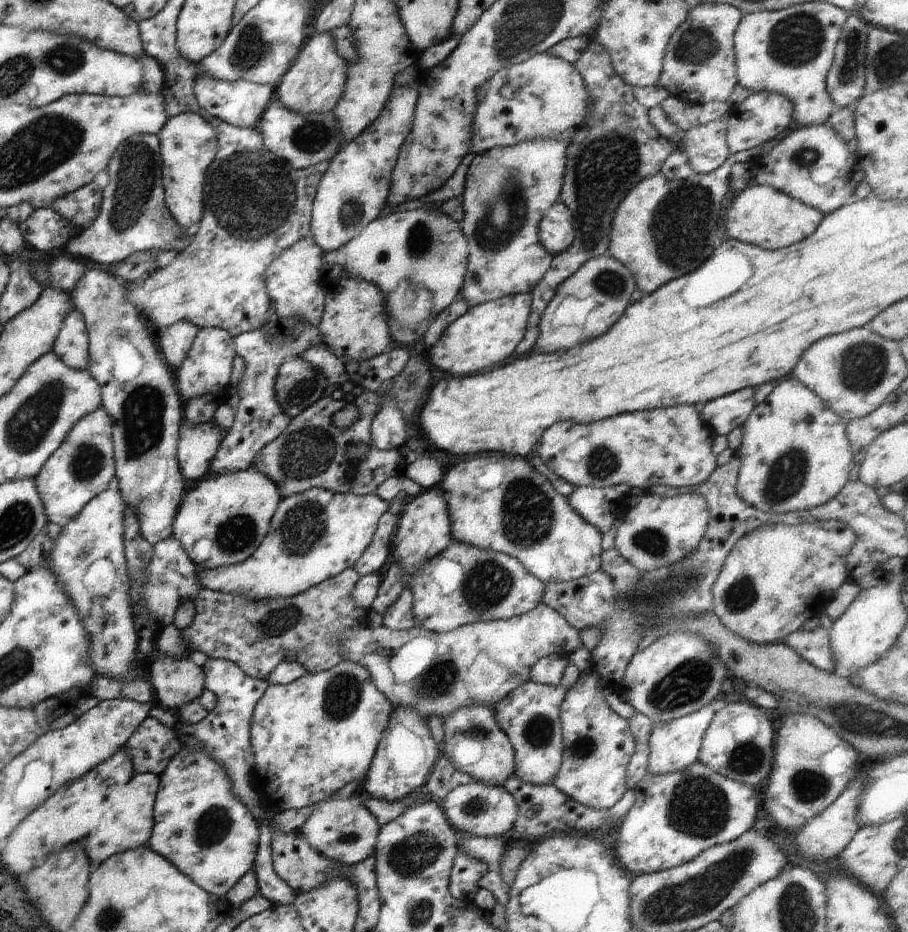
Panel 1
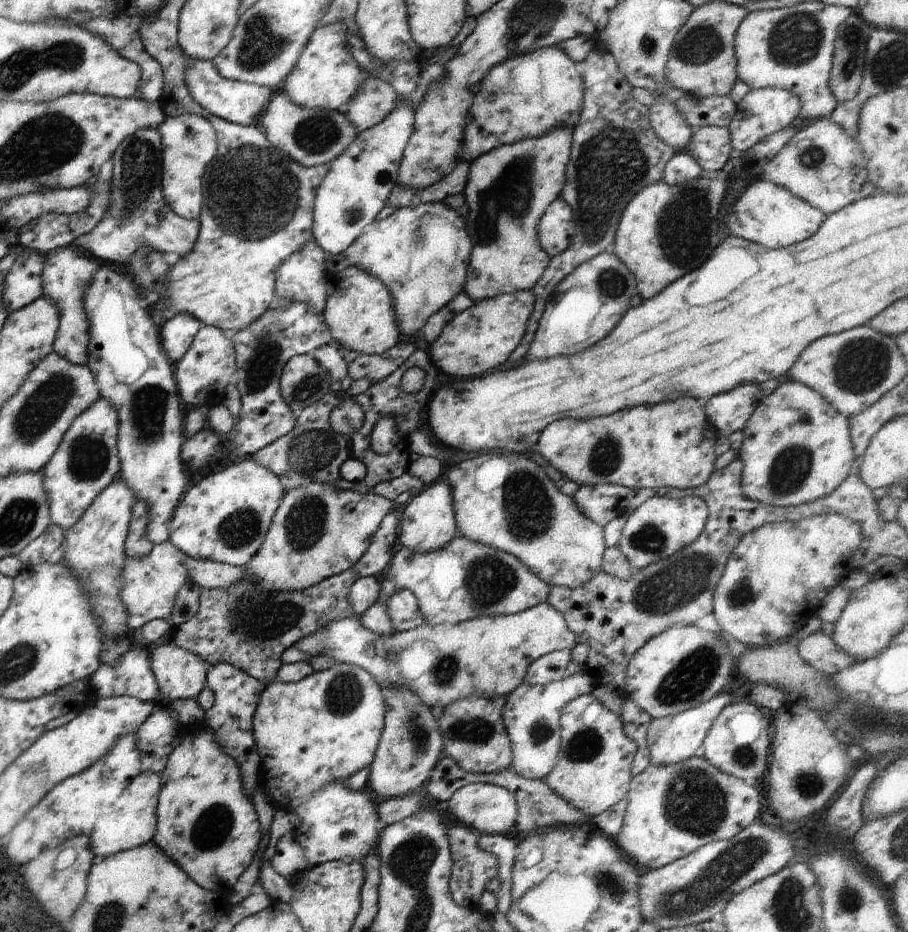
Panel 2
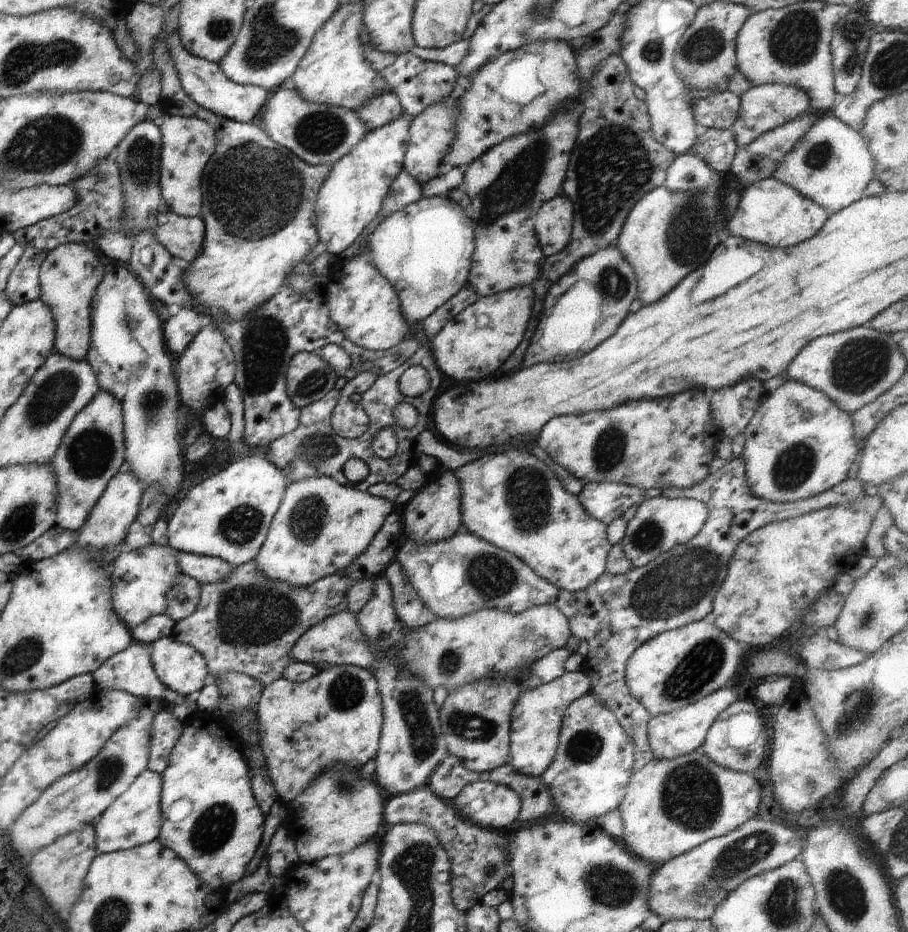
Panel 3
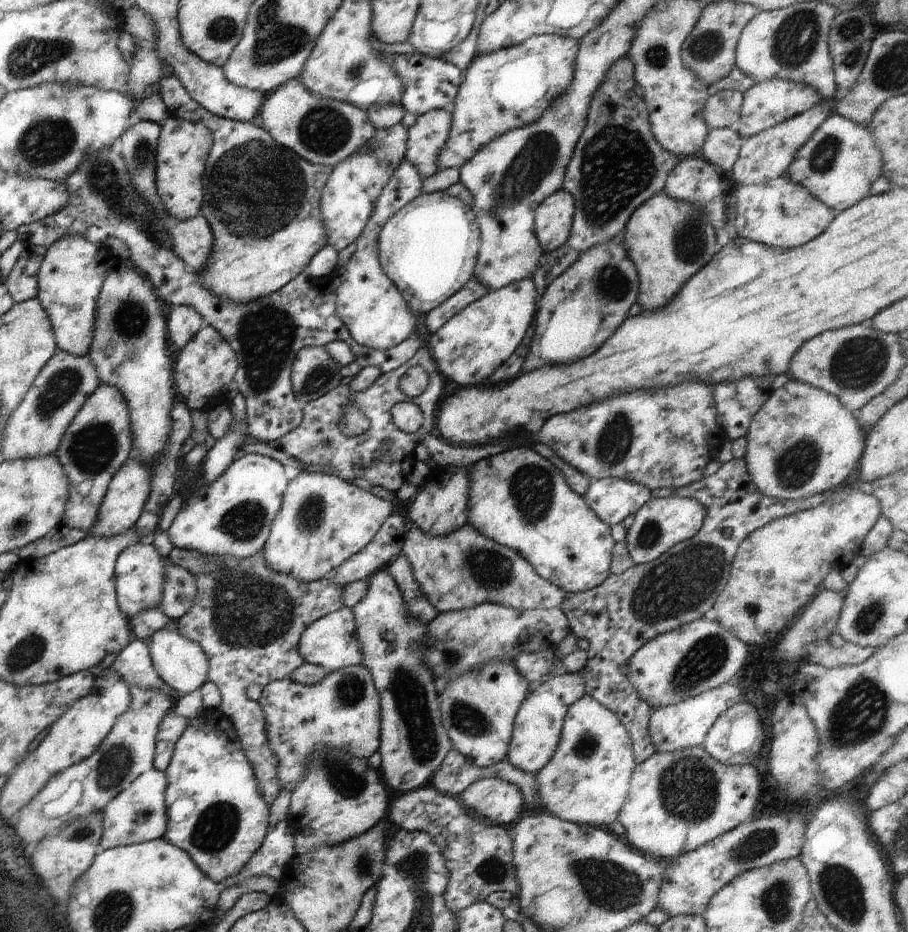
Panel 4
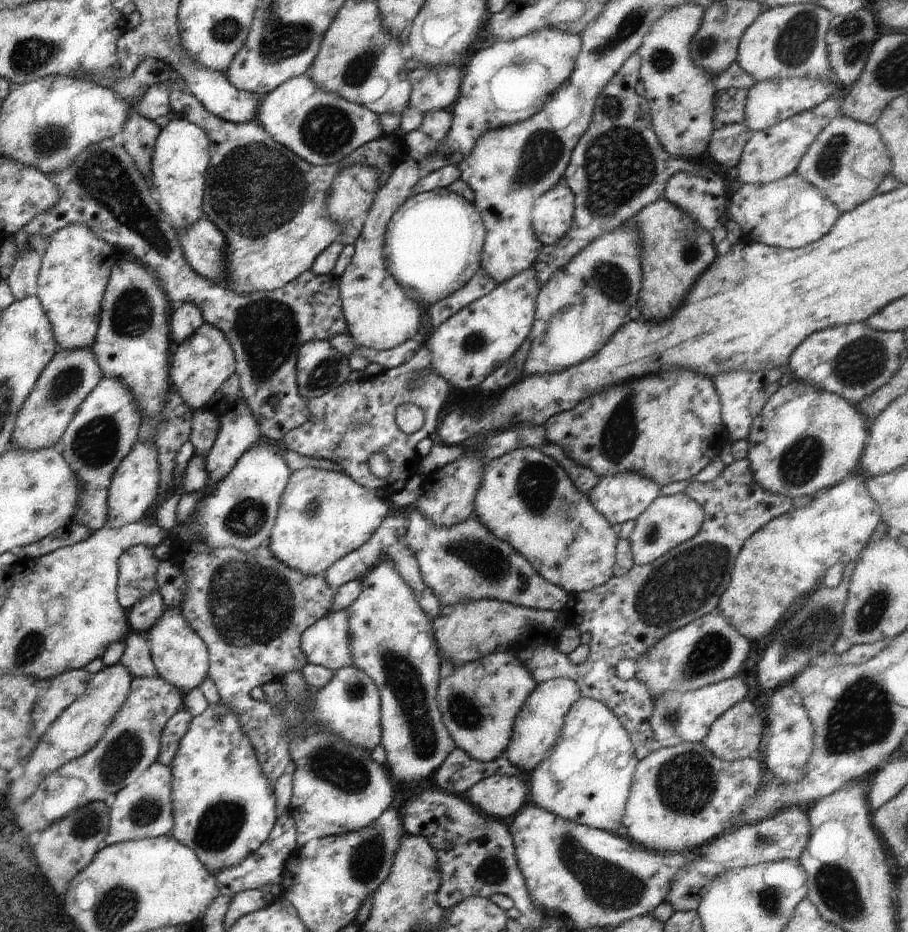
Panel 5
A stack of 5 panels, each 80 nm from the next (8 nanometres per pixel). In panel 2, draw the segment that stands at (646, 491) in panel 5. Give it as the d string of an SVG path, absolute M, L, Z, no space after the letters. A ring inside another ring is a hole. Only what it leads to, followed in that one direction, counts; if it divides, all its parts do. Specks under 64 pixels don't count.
M584 485L572 497L579 511L604 528L608 521L623 514L637 490L611 485Z

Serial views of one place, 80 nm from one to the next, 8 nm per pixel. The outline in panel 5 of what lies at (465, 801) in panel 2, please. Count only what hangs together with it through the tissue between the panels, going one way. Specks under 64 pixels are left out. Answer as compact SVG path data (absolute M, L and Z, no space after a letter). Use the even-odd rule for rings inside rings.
M492 775L477 782L462 796L484 814L505 823L529 801L528 784L504 775Z

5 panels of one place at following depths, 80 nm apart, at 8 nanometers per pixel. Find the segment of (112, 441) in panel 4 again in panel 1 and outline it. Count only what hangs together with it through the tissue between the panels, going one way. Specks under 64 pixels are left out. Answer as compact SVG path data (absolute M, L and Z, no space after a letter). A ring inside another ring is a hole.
M100 406L94 412L80 418L63 444L48 457L40 472L35 476L36 490L40 495L46 518L51 523L63 527L69 520L79 514L96 495L110 486L115 476L115 460L112 443L114 420Z

